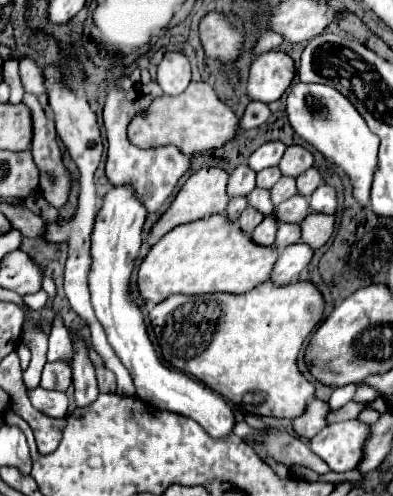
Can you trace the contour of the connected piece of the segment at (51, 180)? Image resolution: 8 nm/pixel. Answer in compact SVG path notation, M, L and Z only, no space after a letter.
M29 94L25 96L23 104L27 104L27 108L31 108L31 120L33 120L31 154L39 168L39 174L41 174L39 190L55 208L61 208L67 202L71 178L69 178L67 170L63 168L61 152L57 146L55 124L45 118L45 112L39 102L29 100Z

